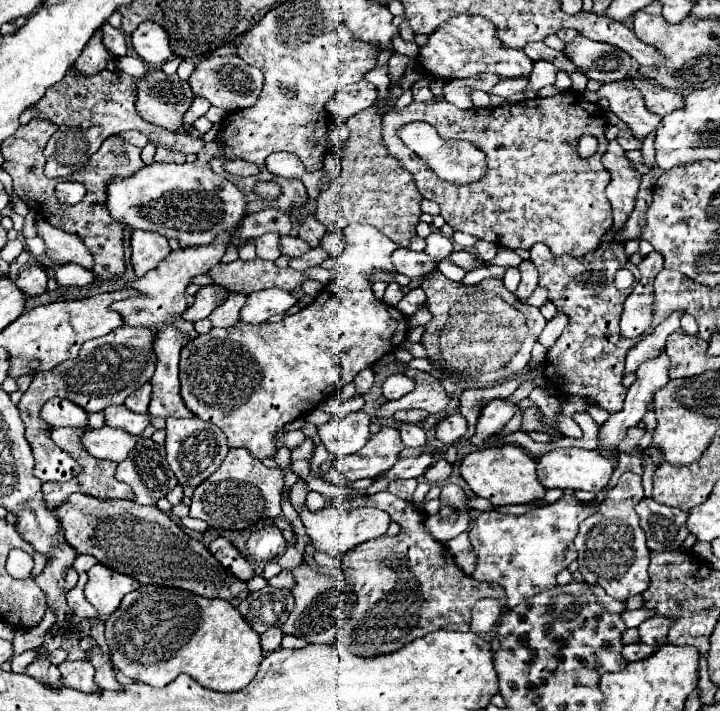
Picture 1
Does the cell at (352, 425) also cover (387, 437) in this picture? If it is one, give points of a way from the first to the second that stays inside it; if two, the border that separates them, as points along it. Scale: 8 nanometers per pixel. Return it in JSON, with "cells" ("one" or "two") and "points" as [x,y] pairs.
{"cells":"two","points":[[332,460],[335,460],[338,456],[356,453],[364,447],[364,444],[367,443],[372,434]]}

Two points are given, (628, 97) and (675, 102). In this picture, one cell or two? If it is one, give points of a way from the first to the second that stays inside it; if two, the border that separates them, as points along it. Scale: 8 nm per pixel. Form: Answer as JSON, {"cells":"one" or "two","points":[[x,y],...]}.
{"cells":"two","points":[[626,80],[626,82],[635,86],[637,91],[640,91],[647,109],[655,113],[655,115],[660,115],[662,118]]}

